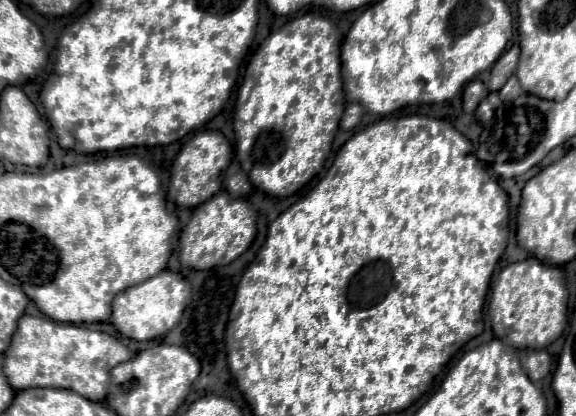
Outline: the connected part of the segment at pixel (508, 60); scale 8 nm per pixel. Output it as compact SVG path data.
M514 44L507 52L503 53L501 58L498 58L495 66L492 66L489 71L489 79L484 82L489 91L498 91L504 86L509 80L509 76L517 68L519 55L520 47L518 44Z

